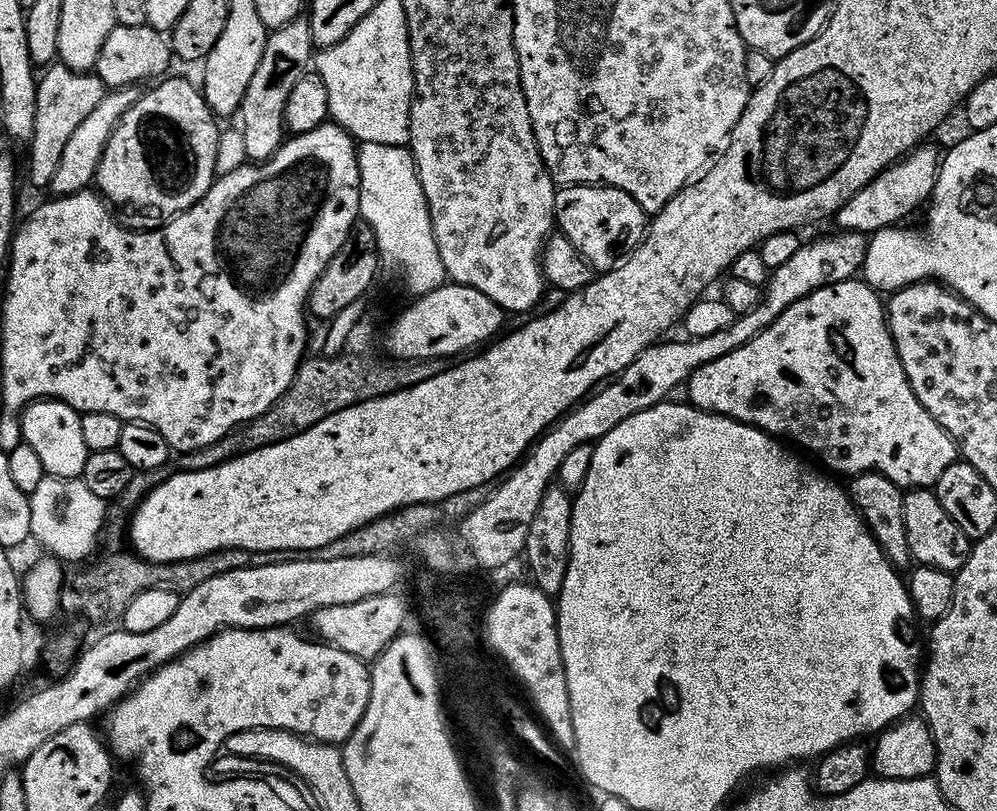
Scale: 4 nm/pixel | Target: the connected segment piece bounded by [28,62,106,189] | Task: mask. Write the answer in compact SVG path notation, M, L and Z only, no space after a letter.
M59 62L47 65L43 72L36 86L36 121L30 141L32 169L28 172L28 180L36 188L47 189L54 178L54 170L58 170L58 162L70 134L74 134L74 130L78 130L78 125L87 118L90 110L94 110L94 106L102 102L106 89L91 71L73 72Z

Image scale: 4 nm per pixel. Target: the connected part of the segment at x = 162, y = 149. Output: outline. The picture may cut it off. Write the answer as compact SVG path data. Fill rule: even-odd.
M171 76L153 83L145 96L144 93L137 95L134 106L125 110L106 142L106 150L102 150L96 171L94 184L100 195L127 227L137 230L159 228L190 205L197 204L216 176L215 151L221 133L221 129L216 128L217 117L208 108L203 91L197 85L195 88L188 80Z

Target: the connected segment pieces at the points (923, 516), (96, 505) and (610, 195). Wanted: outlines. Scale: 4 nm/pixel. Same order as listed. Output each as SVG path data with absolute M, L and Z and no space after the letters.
M932 488L907 489L904 492L902 518L906 522L908 554L917 565L954 574L972 553L973 541L962 534L962 529L955 524L954 518L950 518L950 514L942 510L942 502L938 502Z
M45 474L29 495L31 536L44 550L61 561L84 560L92 552L104 528L106 502L93 494L82 479L58 478Z
M569 184L557 187L554 198L555 227L580 251L597 273L616 267L622 253L627 254L644 238L649 217L630 194L606 184Z

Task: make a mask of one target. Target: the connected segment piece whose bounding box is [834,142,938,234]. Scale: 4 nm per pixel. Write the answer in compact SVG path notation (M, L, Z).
M924 142L912 149L907 156L881 170L854 198L850 198L836 211L834 223L837 229L846 232L871 234L880 228L890 228L901 223L903 216L908 216L920 203L931 197L936 185L938 152L931 148L931 143Z

